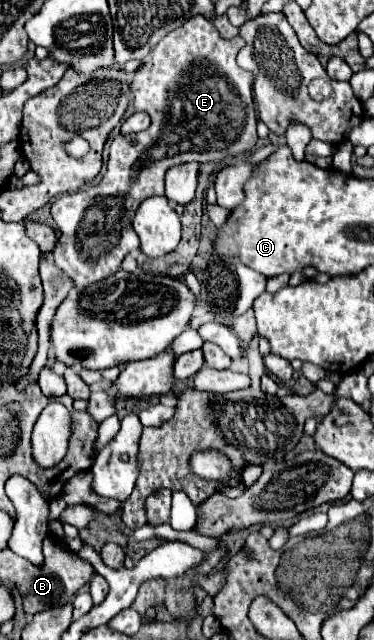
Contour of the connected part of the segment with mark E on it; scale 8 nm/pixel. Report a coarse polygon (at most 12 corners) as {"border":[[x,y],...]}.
{"border":[[202,16],[134,72],[152,124],[98,186],[60,196],[54,262],[76,288],[140,250],[138,206],[184,162],[256,146],[242,38]]}

